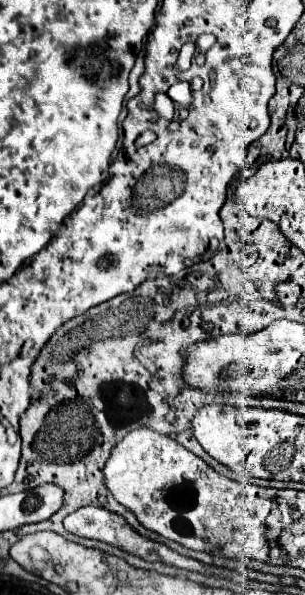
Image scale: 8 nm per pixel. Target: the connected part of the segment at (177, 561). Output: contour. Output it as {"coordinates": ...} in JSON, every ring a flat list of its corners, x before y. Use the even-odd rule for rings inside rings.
{"coordinates":[[81,507,77,509,75,513,67,515,65,521,63,521,65,529,69,533,75,533,79,537,89,537,89,539,99,539,99,541,105,541,105,543,111,543,111,545,117,545,121,547,123,551,129,551,137,557,143,557,147,561,161,561,161,563,167,563,167,565,175,565,175,567,183,567,183,569,191,569,191,571,199,571,199,573,209,573,207,565,191,559,191,557,183,557,179,555,177,551,169,549,165,543,157,543,157,541,151,541,143,535,139,535,127,521,123,515,117,515,109,509,103,509,103,507]]}

